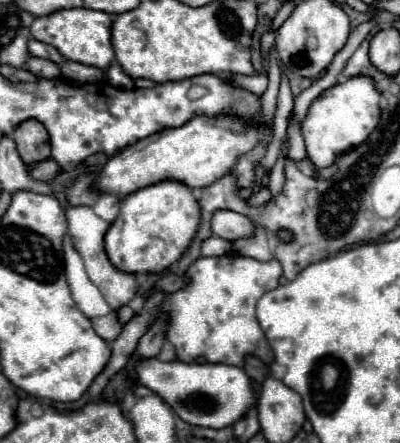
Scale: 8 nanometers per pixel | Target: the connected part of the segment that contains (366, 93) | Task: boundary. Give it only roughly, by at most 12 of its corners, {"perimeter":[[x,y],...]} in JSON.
{"perimeter":[[353,76],[313,100],[307,156],[331,166],[379,124],[375,80]]}

